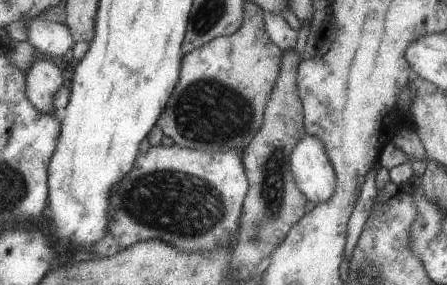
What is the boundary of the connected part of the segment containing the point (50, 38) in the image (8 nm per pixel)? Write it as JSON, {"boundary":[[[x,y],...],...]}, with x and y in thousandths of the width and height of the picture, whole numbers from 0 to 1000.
{"boundary":[[[63,63],[56,74],[60,95],[60,144],[76,168],[85,172],[92,200],[139,200],[166,144],[159,112],[143,88],[85,63]]]}

